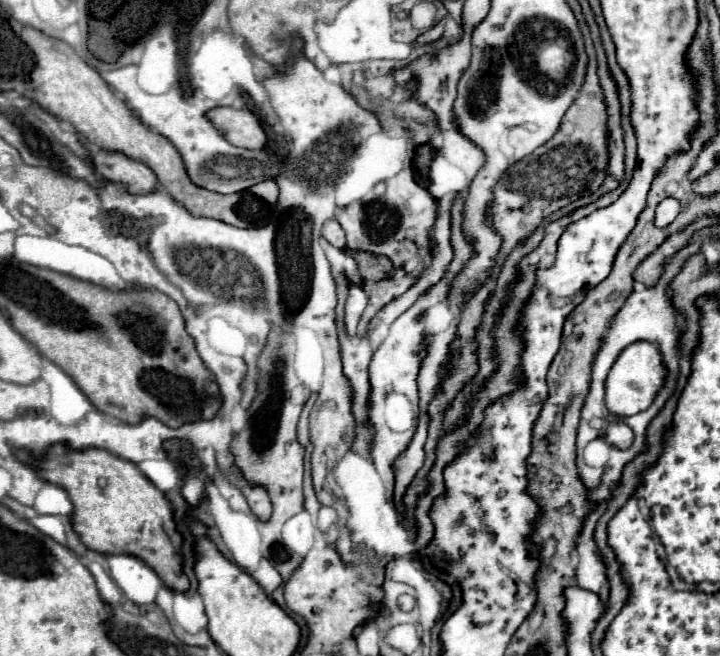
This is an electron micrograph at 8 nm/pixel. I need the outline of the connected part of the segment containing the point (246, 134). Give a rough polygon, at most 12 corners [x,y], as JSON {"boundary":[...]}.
{"boundary":[[249,110],[205,114],[233,146],[261,150],[265,132]]}

